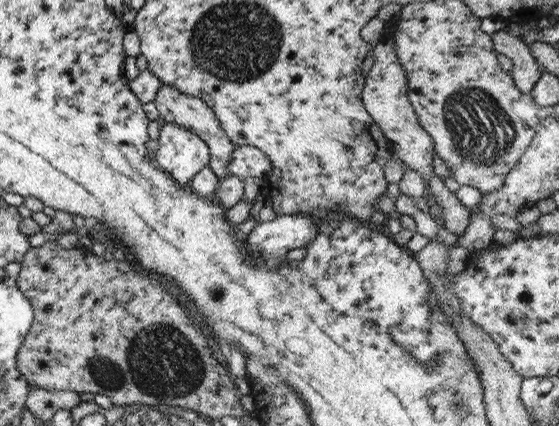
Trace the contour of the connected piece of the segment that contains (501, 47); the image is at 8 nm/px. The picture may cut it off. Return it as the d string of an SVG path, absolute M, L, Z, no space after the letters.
M498 30L490 34L492 49L511 60L513 69L510 73L513 86L521 94L529 93L537 79L540 78L541 66L537 64L529 47L517 37Z

